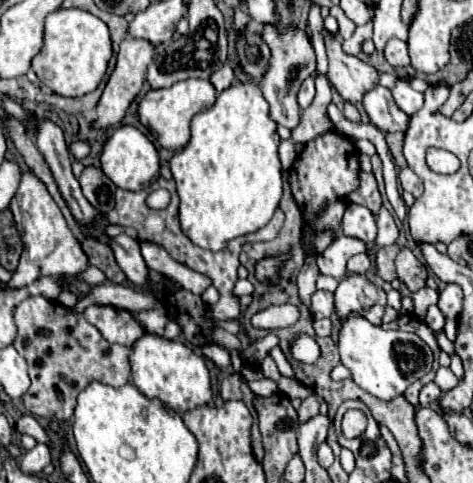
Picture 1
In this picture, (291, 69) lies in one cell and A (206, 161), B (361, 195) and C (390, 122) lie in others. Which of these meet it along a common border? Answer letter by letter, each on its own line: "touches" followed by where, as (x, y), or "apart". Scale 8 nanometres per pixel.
A: touches (268, 104)
B: apart
C: apart

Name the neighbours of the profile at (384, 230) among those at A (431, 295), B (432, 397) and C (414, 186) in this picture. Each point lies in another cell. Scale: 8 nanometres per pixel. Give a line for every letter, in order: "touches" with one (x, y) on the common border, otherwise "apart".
A: apart
B: apart
C: apart

